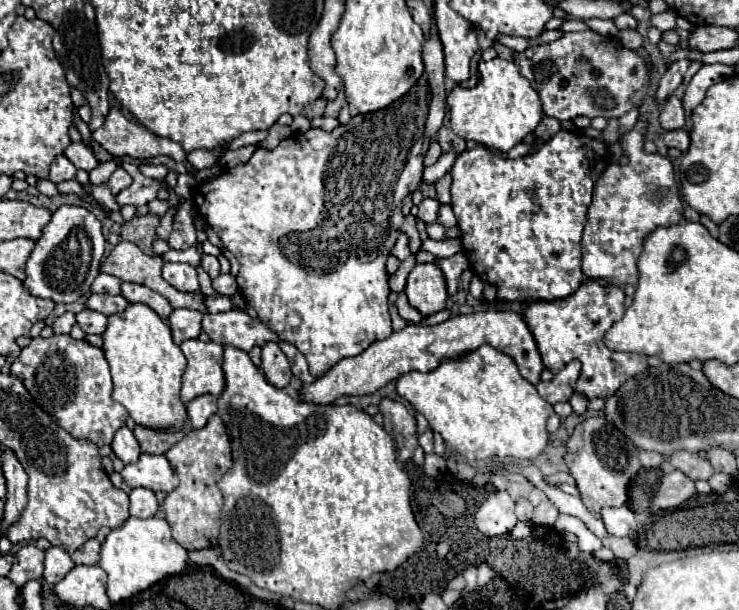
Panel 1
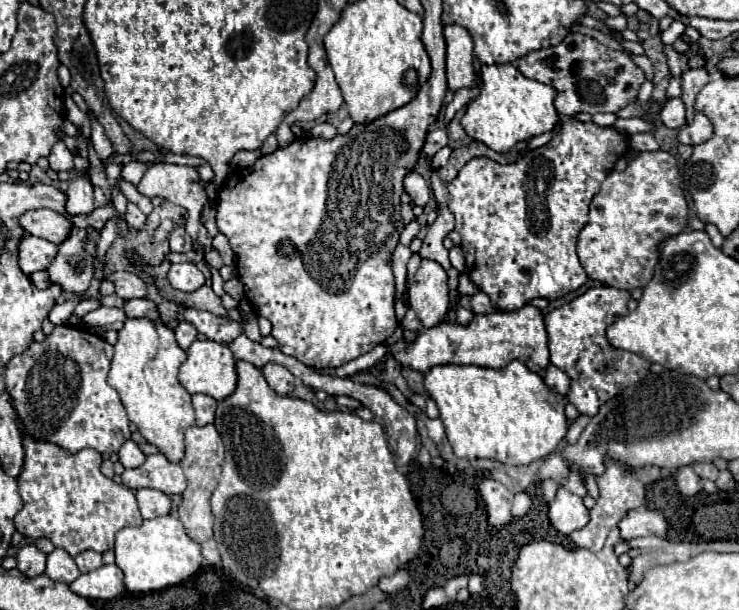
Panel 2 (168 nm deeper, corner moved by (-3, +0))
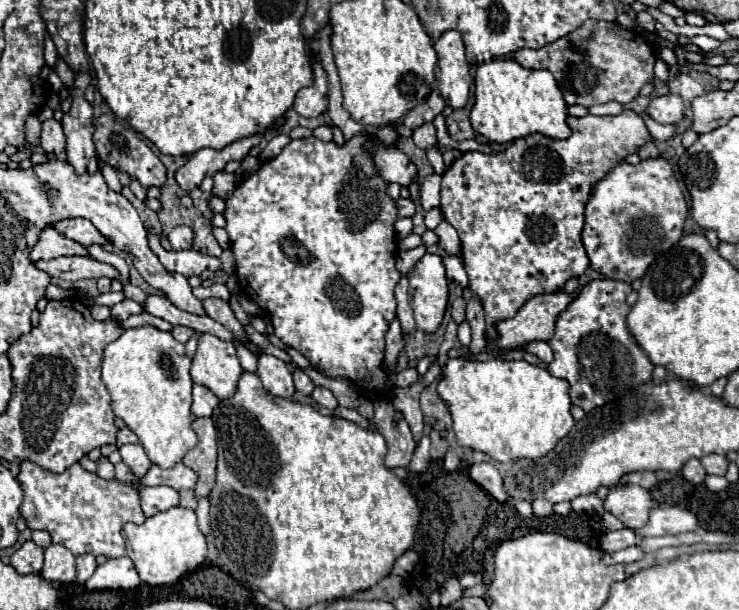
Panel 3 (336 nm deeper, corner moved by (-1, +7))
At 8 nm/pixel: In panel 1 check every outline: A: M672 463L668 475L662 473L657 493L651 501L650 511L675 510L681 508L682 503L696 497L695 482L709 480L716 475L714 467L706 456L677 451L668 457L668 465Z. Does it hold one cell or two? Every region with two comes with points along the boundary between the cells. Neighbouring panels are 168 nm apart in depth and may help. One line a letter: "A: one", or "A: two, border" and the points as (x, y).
A: two, border (670, 469), (677, 468), (695, 481)

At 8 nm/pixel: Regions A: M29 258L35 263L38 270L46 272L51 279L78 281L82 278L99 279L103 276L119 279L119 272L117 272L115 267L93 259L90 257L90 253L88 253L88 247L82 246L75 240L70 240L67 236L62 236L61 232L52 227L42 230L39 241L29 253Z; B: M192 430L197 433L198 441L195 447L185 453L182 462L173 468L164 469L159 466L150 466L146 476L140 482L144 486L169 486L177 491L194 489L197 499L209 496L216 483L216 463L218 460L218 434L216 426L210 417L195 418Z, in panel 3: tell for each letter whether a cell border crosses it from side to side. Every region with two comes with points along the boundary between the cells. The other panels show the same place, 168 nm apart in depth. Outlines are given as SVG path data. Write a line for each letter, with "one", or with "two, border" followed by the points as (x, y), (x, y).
A: two, border (89, 257), (84, 255), (61, 255), (50, 259), (37, 259), (34, 262)
B: two, border (181, 462), (196, 473), (197, 478), (194, 488)

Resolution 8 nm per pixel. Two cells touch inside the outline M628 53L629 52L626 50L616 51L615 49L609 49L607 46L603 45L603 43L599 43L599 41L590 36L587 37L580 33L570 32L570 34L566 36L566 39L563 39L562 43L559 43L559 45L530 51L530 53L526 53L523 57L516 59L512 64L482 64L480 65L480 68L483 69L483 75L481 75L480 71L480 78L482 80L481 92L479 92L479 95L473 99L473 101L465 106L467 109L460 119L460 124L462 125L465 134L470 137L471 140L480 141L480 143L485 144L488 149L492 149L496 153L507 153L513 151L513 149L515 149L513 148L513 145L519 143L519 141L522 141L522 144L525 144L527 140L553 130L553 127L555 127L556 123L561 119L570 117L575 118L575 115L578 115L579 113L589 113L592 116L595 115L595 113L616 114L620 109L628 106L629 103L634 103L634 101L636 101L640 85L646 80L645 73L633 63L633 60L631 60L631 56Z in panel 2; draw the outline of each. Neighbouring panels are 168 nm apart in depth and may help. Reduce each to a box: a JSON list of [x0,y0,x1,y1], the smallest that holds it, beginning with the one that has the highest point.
[[514,33,645,119],[460,63,561,153]]

